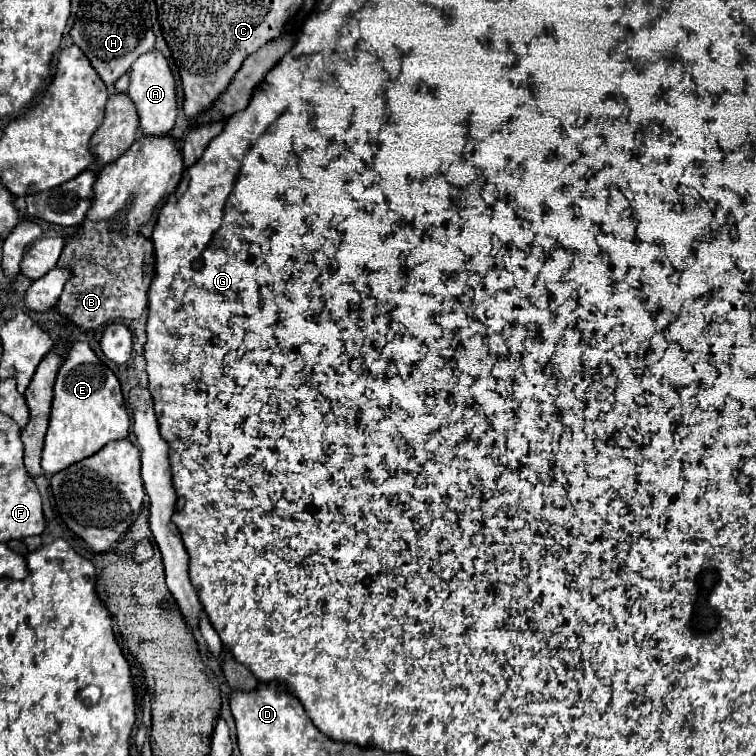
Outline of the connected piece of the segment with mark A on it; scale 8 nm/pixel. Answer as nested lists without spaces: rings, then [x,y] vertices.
[[[154,49],[152,53],[140,55],[132,65],[132,77],[128,95],[132,97],[138,115],[140,115],[140,131],[144,135],[162,135],[174,127],[176,115],[178,115],[178,101],[176,101],[176,79],[170,71],[168,59],[162,55],[162,51]]]

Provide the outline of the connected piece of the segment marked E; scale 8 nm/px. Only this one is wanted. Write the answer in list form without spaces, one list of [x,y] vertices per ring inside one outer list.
[[[74,341],[54,385],[50,427],[42,451],[44,473],[54,475],[72,463],[94,455],[108,441],[126,439],[128,429],[130,417],[116,375],[94,355],[88,343]]]

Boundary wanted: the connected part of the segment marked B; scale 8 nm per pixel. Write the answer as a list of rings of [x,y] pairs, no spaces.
[[[172,135],[140,137],[132,143],[132,147],[124,155],[104,165],[104,169],[96,179],[94,205],[88,211],[86,221],[82,223],[82,231],[68,245],[64,245],[64,251],[58,259],[58,265],[74,269],[74,275],[70,277],[58,299],[58,311],[66,319],[86,329],[98,329],[100,325],[106,325],[108,321],[114,319],[138,319],[142,315],[142,311],[148,305],[148,289],[154,277],[154,253],[152,253],[152,241],[142,237],[138,229],[142,223],[150,221],[156,205],[176,191],[182,171],[184,165],[180,143]]]

